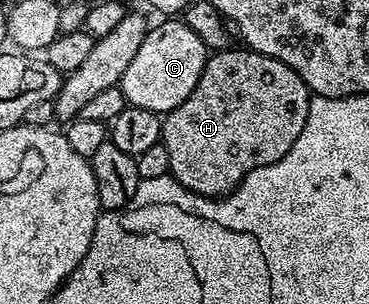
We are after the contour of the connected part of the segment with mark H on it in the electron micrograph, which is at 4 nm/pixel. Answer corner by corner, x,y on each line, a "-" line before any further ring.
243,46
212,52
190,98
163,117
162,143
169,155
169,173
200,196
227,196
250,170
278,162
298,142
309,110
306,82
286,62

